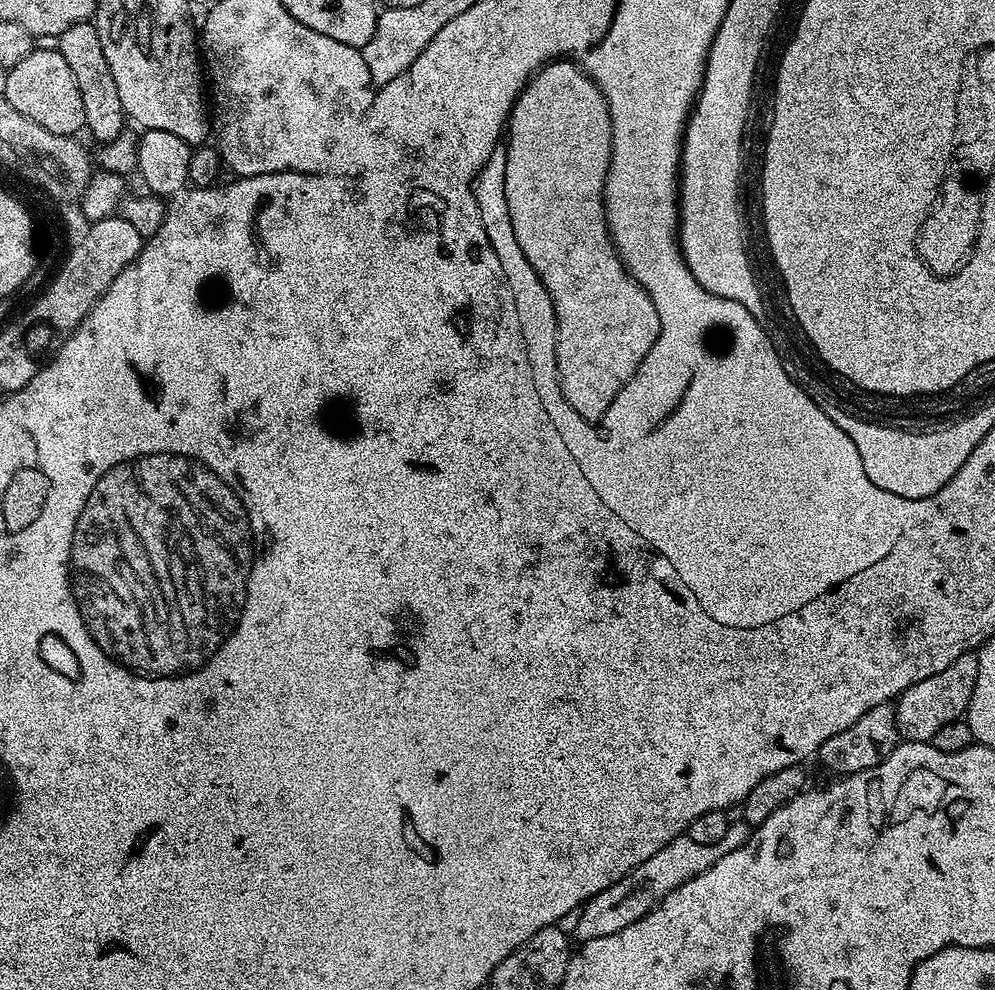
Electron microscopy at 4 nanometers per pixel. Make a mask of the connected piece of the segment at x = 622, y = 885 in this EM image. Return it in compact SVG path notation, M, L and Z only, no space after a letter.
M741 823L729 824L725 836L710 846L702 846L686 834L674 838L666 846L662 846L662 850L654 854L654 858L646 858L642 866L638 866L633 872L614 882L614 886L602 890L602 894L590 898L583 904L575 939L583 942L594 938L606 938L606 934L618 934L626 930L626 926L638 922L646 914L654 911L664 901L666 894L678 890L678 886L690 882L690 878L702 874L702 870L714 866L714 862L730 854L730 850L738 850L738 846L748 841L749 835L749 825Z

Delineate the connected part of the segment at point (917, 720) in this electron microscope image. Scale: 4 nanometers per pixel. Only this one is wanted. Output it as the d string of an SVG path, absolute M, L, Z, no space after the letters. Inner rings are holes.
M976 652L962 654L954 658L954 662L946 666L946 670L940 671L939 674L930 674L930 678L922 678L922 682L914 682L914 686L910 686L894 701L896 725L901 737L905 741L931 741L932 736L938 734L942 726L946 726L946 722L959 720L967 713L968 703L977 682L978 655Z

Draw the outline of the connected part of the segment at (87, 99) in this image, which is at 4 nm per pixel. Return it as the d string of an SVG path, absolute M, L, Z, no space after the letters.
M85 22L70 26L58 37L58 50L70 65L74 82L78 82L78 90L82 90L82 110L86 110L84 119L86 132L89 132L96 142L107 142L121 135L125 129L123 126L126 125L122 98L118 98L118 86L114 83L114 74L110 74L110 66L106 66L102 38L98 38L95 23Z

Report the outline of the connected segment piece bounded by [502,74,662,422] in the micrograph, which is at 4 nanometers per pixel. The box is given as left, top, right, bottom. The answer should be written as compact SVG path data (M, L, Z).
M536 74L528 83L519 89L511 111L506 119L506 147L502 152L504 170L502 173L502 195L506 198L506 211L508 212L508 227L514 230L514 238L519 252L524 260L538 273L550 298L554 314L556 315L556 373L562 394L575 412L583 420L589 422L603 421L610 402L630 382L638 366L646 358L646 354L654 346L654 342L661 336L658 310L654 310L654 302L650 294L637 280L628 273L620 253L612 243L612 235L608 232L608 217L604 214L604 183L608 177L608 167L612 161L612 119L608 113L608 103L602 90L586 74L580 76L544 76Z

